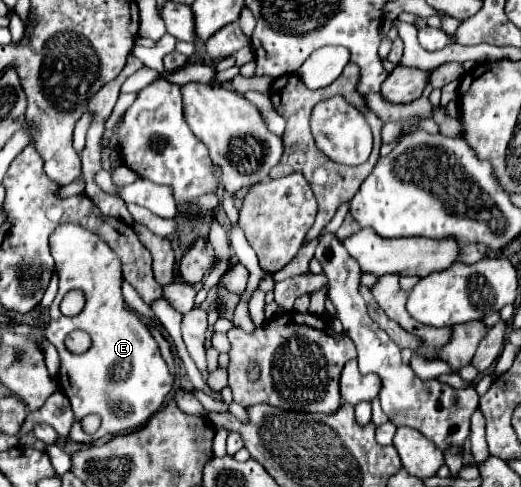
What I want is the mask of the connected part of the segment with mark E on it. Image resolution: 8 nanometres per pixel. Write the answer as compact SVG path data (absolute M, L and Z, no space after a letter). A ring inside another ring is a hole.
M78 224L58 226L50 236L50 250L56 260L60 286L50 306L46 338L60 354L58 386L68 396L76 416L70 438L80 444L90 444L110 432L130 432L140 428L160 410L174 380L146 324L138 318L138 314L132 314L126 308L120 290L122 268L118 256L106 246L106 242ZM76 288L84 292L86 304L78 316L70 318L60 312L60 302L66 292ZM74 330L84 330L92 336L92 346L84 354L72 354L66 350L64 340ZM88 414L98 414L102 418L96 434L86 434L78 424L78 420Z

